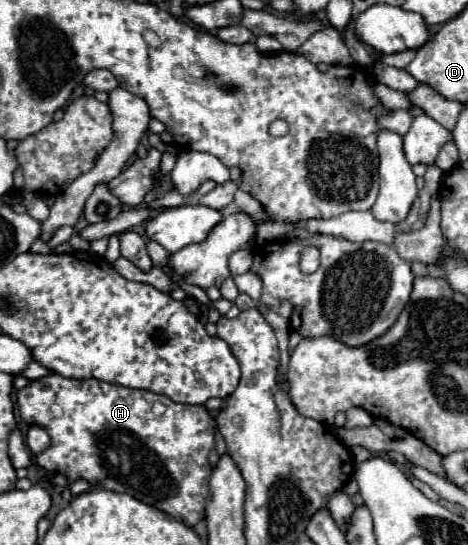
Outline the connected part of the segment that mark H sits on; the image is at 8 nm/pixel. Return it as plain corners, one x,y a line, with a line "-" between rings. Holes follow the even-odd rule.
49,374
21,388
17,392
17,406
23,422
41,426
51,436
51,446
37,456
37,464
41,468
63,474
71,482
85,480
91,486
131,494
133,498
163,510
171,518
181,520
189,528
205,518
205,498
209,494
211,474
209,450
215,444
215,422
205,406
177,404
167,396
149,390
135,390
101,382
97,378
71,380
59,374
-
155,402
165,406
163,414
153,412

